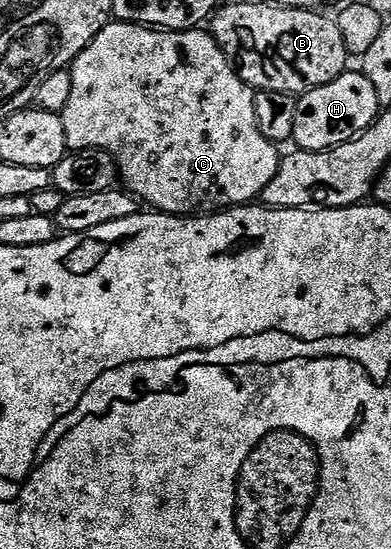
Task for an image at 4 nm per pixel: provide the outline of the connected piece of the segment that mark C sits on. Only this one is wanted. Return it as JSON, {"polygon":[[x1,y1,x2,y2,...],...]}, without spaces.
{"polygon":[[113,20,108,23,106,28,102,28,102,32,98,32,98,36,94,36,92,43,77,56,70,69,72,71,70,100,62,115,69,151,108,151,116,162,119,177,122,182,123,180,125,182,123,185,135,194,141,203,149,202,152,205,149,207,177,216,184,216,189,212,208,212,213,208,235,208,259,199,263,195,266,184,270,184,270,180,274,180,280,167,282,154,281,151,276,151,279,150,277,143,266,140,266,136,262,136,262,132,258,132,258,120,254,116,254,100,257,91,242,81,232,61,225,56,211,33,200,28,194,30,145,28,135,26,132,22]]}

